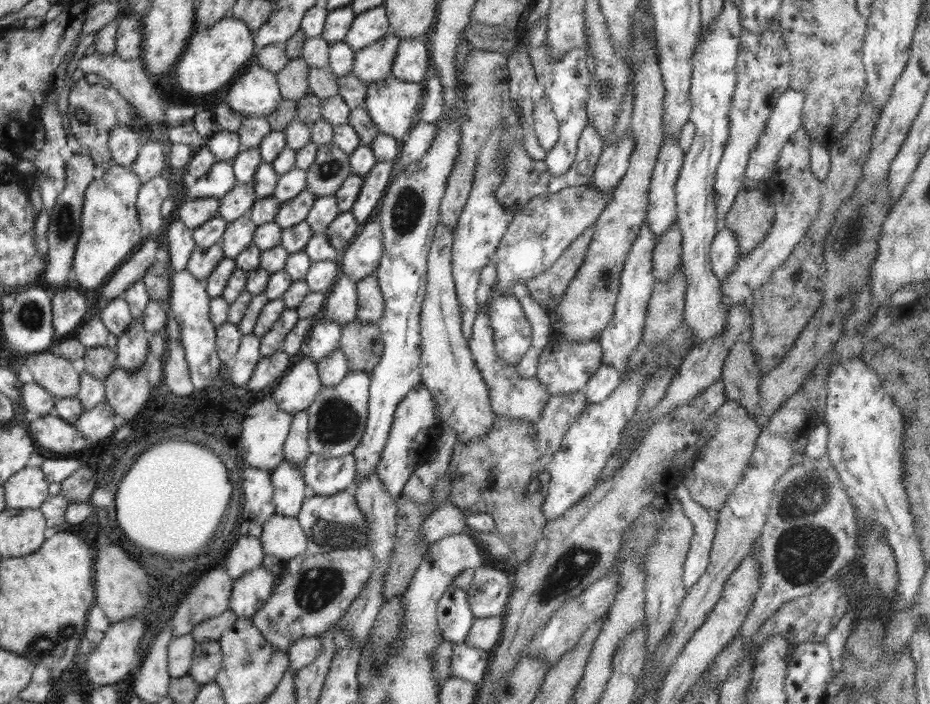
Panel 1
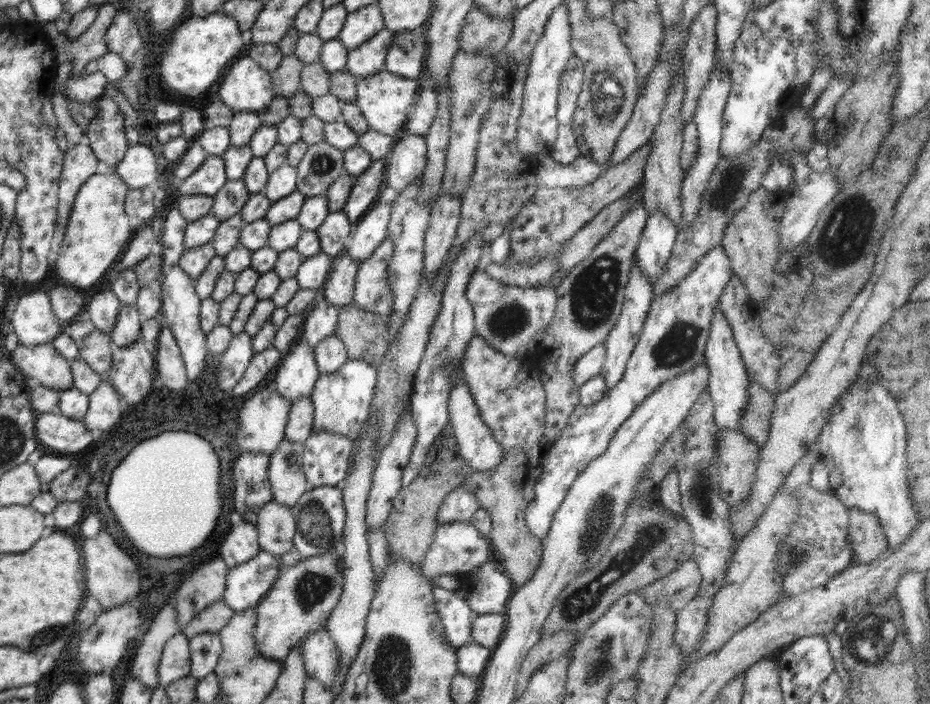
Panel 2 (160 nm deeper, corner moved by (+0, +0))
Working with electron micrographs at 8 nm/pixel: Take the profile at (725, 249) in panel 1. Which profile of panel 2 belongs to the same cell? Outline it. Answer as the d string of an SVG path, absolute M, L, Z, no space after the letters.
M722 245L711 249L702 258L694 272L686 276L676 288L656 297L650 305L634 352L630 356L622 378L614 388L594 404L579 404L570 415L566 428L540 460L542 467L537 480L529 487L532 499L525 510L529 531L543 539L560 504L568 494L577 476L607 450L610 439L635 408L661 384L705 362L705 345L709 340L711 320L726 284L734 276L730 259Z

